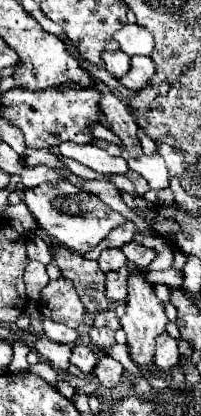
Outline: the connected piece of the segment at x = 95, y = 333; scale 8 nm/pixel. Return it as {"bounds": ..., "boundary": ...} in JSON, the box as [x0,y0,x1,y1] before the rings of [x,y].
{"bounds":[90,328,116,348],"boundary":[[[92,328],[90,330],[90,340],[92,340],[92,344],[96,344],[100,348],[110,348],[110,346],[116,344],[114,332],[110,328]]]}

